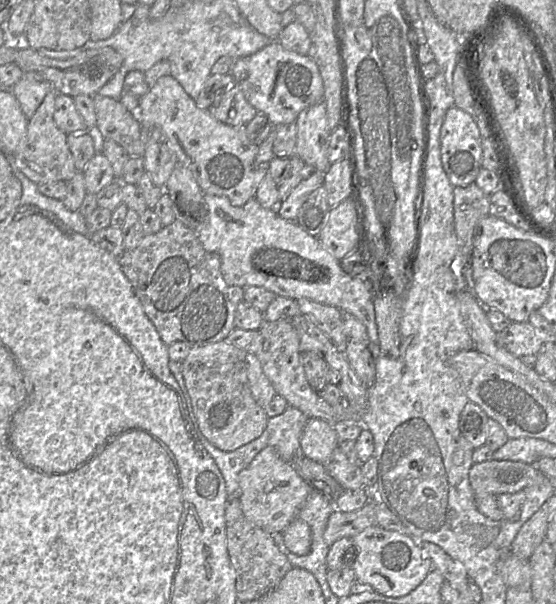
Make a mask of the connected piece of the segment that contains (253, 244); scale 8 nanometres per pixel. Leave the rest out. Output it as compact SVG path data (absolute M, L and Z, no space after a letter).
M204 194L205 215L195 228L204 249L220 257L220 271L229 286L262 287L276 296L294 300L305 298L336 307L363 323L368 349L374 359L380 354L373 298L376 288L362 279L345 273L337 260L295 221L282 219L276 209L260 205L255 197L245 205L233 206L223 196Z

